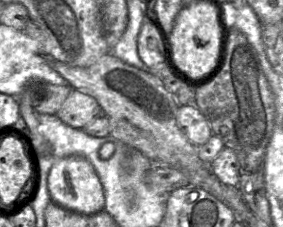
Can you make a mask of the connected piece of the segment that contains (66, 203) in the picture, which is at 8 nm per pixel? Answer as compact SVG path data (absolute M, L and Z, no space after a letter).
M68 156L50 169L47 185L57 208L70 211L103 211L105 195L93 165L84 157Z

